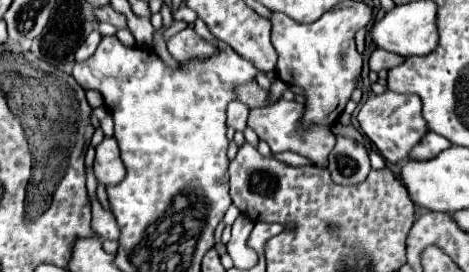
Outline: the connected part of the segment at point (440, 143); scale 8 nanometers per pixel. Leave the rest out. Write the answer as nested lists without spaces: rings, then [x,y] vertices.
[[[427,132],[423,140],[415,148],[411,148],[409,160],[431,160],[449,146],[451,146],[449,140],[445,140],[443,136],[437,136],[435,132]]]

